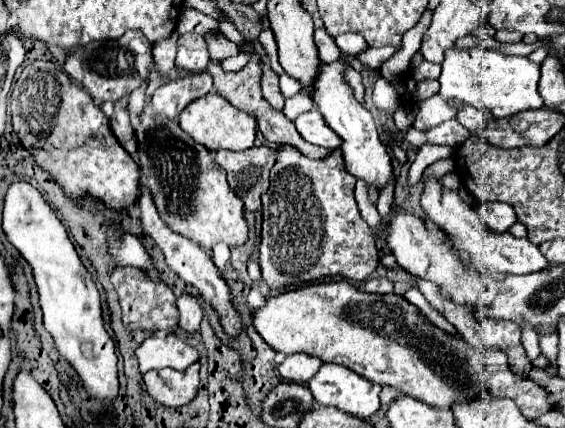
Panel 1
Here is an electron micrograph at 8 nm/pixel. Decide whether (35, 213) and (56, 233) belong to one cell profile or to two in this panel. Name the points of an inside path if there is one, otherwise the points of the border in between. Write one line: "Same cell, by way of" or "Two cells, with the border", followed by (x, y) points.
Same cell, by way of (46, 220)

